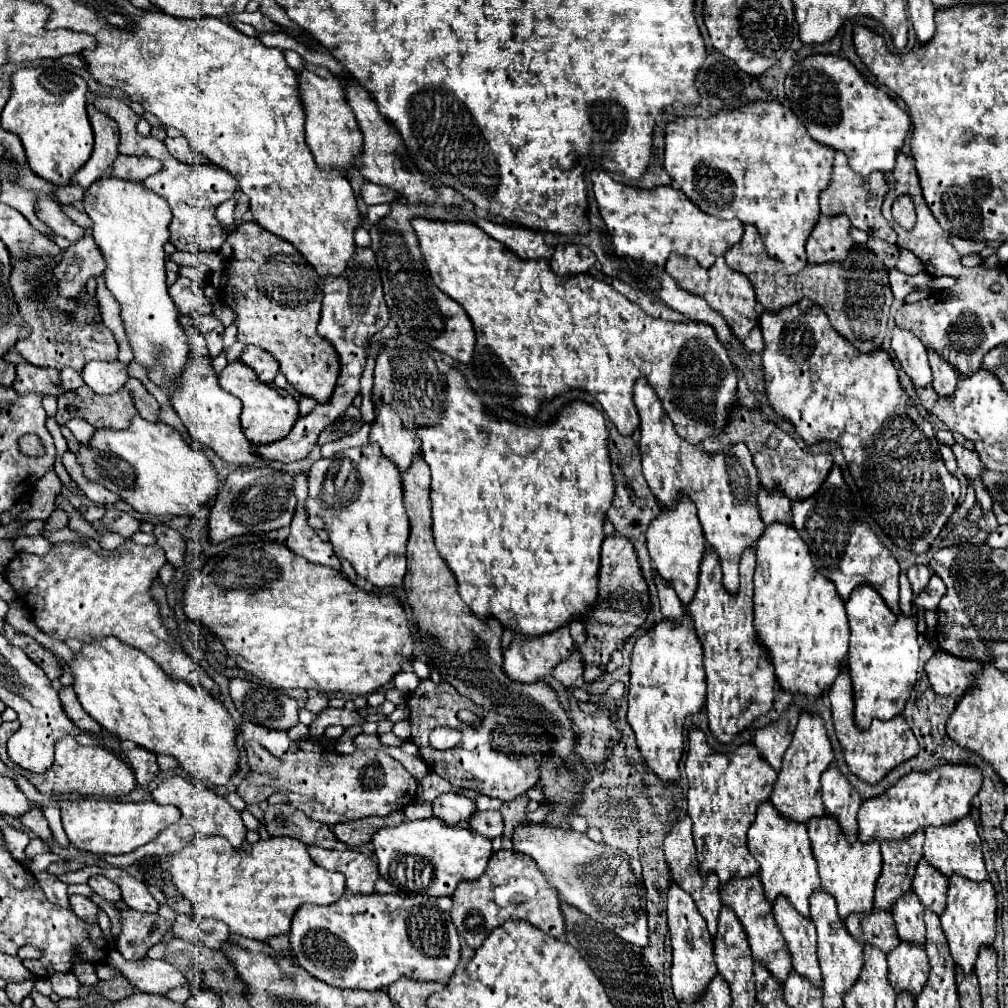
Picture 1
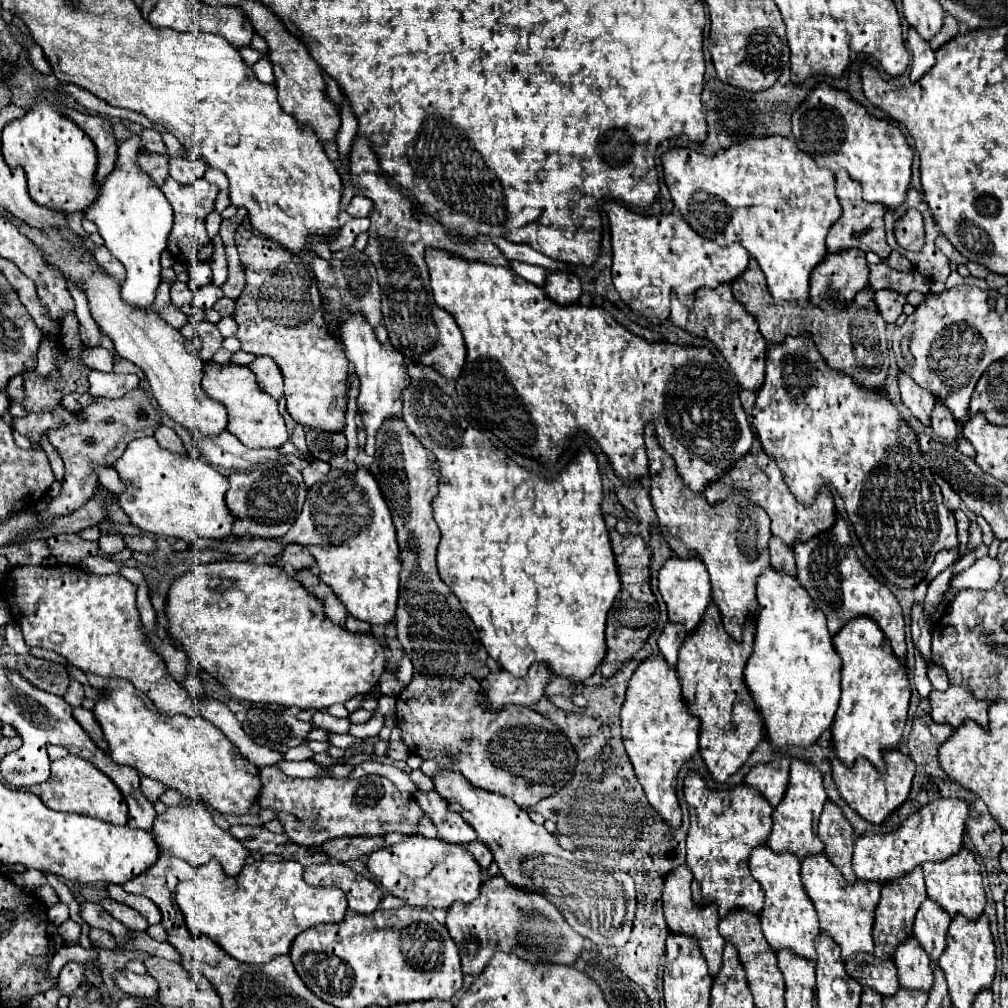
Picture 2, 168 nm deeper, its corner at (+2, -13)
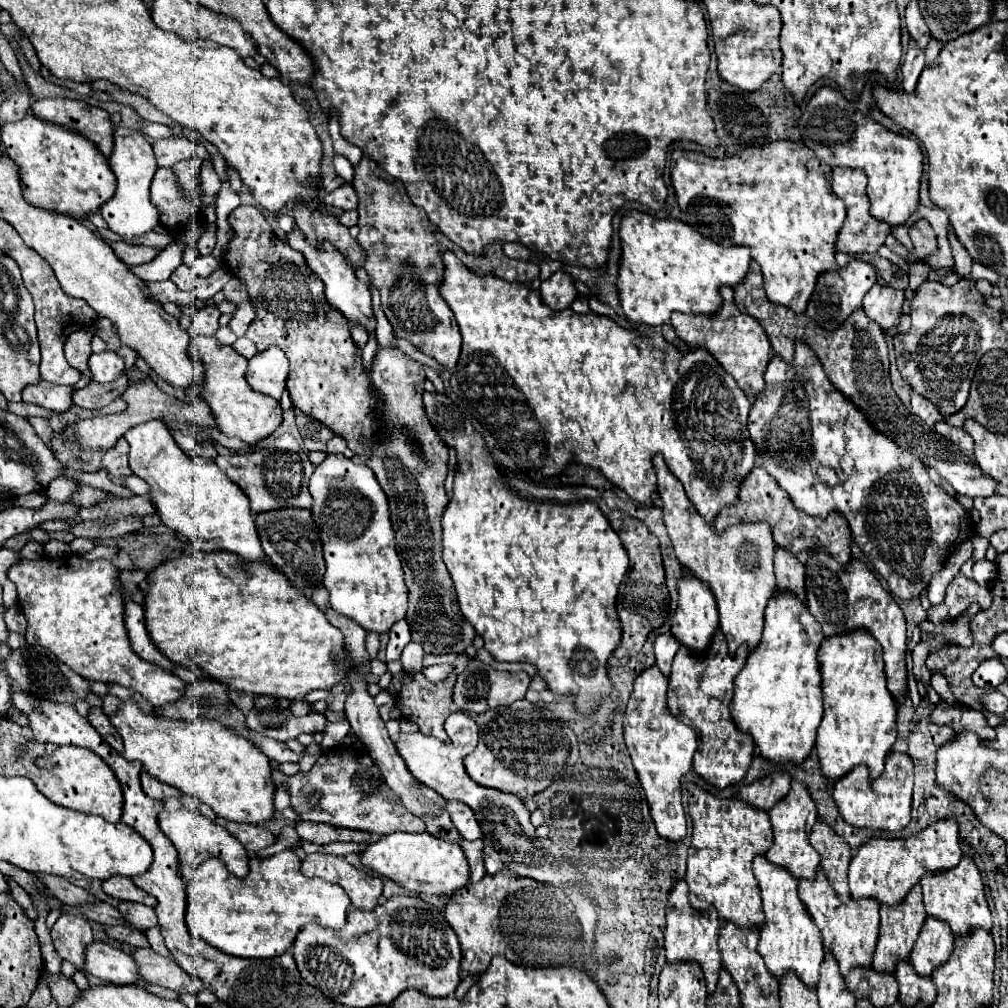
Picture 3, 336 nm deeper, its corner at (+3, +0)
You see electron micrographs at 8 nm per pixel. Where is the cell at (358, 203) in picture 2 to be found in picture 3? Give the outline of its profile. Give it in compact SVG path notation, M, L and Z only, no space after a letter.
M345 183L339 189L327 193L325 195L325 203L327 205L333 205L333 207L339 207L343 211L357 209L357 193L355 193L355 189L349 183Z

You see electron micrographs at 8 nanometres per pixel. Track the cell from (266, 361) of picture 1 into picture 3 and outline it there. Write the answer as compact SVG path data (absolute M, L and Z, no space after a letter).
M271 347L267 349L267 353L257 353L255 357L249 359L245 377L253 391L281 399L285 391L287 373L289 365L285 353L279 347Z

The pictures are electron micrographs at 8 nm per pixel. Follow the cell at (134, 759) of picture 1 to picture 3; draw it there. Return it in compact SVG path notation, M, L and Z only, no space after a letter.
M143 773L141 775L141 787L143 787L145 795L149 795L151 799L167 799L167 797L179 799L181 797L181 793L175 787L169 787L169 785L159 783L157 779L149 777L149 773Z

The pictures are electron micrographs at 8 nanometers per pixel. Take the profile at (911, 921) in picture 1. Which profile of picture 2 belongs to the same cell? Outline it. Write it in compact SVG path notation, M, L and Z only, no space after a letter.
M908 936L900 946L896 948L894 962L898 968L900 986L910 990L924 990L928 992L934 978L930 970L930 960L926 950L922 950L916 936Z

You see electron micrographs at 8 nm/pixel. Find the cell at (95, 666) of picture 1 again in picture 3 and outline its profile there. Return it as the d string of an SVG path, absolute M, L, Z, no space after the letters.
M133 701L123 703L121 711L117 711L117 715L111 717L111 723L115 725L115 729L123 739L125 759L141 761L143 769L151 777L191 795L199 803L209 805L217 817L223 817L227 821L237 821L237 823L253 823L253 825L273 819L275 783L271 779L269 759L251 741L235 735L231 729L207 719L197 719L195 723L189 723L189 721L173 721L167 717L151 717L141 713L137 703Z

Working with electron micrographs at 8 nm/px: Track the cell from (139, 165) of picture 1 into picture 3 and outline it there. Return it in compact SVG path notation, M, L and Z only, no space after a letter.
M171 137L171 139L161 139L153 143L153 151L157 157L157 165L159 167L171 167L177 161L183 159L191 159L193 155L193 141L185 139L185 137Z

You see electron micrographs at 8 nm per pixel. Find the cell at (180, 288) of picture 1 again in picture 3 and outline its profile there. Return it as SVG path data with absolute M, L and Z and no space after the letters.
M181 261L181 265L173 271L173 275L171 275L171 281L181 289L181 291L193 291L195 289L195 279L197 279L197 275L195 275L195 271L185 263L185 261Z

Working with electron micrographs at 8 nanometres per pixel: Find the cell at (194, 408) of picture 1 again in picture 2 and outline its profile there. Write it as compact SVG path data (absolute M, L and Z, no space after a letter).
M18 226L26 238L30 238L44 254L44 258L62 270L62 274L72 282L82 282L82 290L88 294L88 304L92 318L100 326L104 334L108 334L114 342L114 350L140 366L146 374L146 380L150 382L152 394L156 402L160 404L162 412L168 414L174 422L184 426L188 432L200 432L204 436L218 436L228 426L228 412L224 404L212 400L204 388L204 360L190 350L190 342L184 340L184 336L174 330L172 326L164 324L164 320L152 310L152 314L144 314L142 310L132 310L132 306L124 306L120 298L120 284L104 274L92 254L84 250L84 254L76 254L70 246L64 246L64 240L56 230L32 230L30 226Z

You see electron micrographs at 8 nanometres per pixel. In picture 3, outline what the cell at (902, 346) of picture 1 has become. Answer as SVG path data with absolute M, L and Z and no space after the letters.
M917 393L911 395L911 411L913 411L929 429L933 429L935 423L943 421L943 415L939 415L939 411L935 409L935 405L931 405L927 399L919 397Z

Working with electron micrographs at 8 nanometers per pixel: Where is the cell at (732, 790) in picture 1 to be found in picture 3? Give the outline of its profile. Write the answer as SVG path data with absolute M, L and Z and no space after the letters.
M689 783L689 817L693 821L693 841L689 847L689 859L687 859L687 885L689 885L689 899L691 907L695 911L707 911L709 907L715 907L723 921L731 921L743 929L761 929L765 915L761 907L759 897L759 885L753 877L751 865L753 859L759 855L765 855L767 849L773 845L773 833L767 813L759 813L759 809L747 809L743 801L739 799L719 799L711 793L699 789L697 785Z

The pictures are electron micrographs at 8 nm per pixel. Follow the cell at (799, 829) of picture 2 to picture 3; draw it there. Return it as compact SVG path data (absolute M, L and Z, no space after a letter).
M791 781L791 791L787 793L787 797L783 801L779 801L779 805L775 805L775 809L771 809L769 813L771 825L773 825L773 847L767 851L767 861L771 861L777 867L787 869L795 879L813 879L817 873L817 865L819 865L819 855L815 855L815 849L811 849L809 845L809 835L811 835L811 827L817 821L817 813L815 813L815 803L807 791L807 787L799 781Z

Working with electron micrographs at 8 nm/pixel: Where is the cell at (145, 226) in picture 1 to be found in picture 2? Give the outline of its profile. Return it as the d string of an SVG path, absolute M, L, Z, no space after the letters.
M132 134L128 140L120 142L116 166L100 186L98 198L84 212L84 218L98 226L98 232L104 238L104 246L126 268L126 280L120 288L120 296L124 298L124 302L134 308L152 310L156 290L162 282L160 254L166 248L174 218L172 206L168 204L164 194L152 184L152 180L146 174L140 174L140 170L136 170L140 142L142 138L138 134Z

